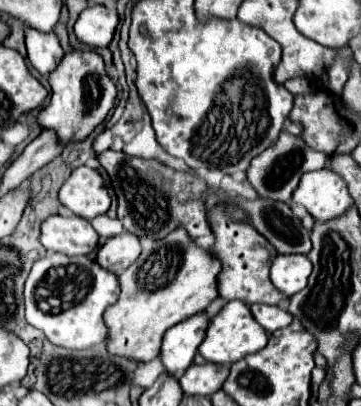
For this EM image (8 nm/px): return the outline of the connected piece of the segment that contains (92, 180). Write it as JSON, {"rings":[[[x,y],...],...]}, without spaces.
{"rings":[[[87,166],[73,170],[59,190],[59,200],[73,214],[93,220],[99,214],[105,214],[111,206],[111,196],[107,192],[103,176]]]}

